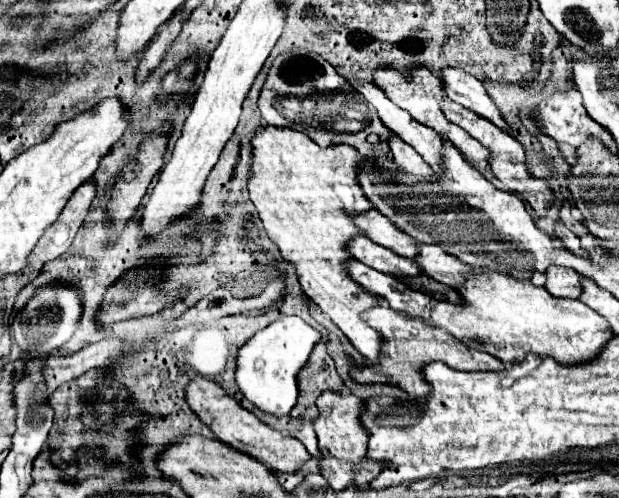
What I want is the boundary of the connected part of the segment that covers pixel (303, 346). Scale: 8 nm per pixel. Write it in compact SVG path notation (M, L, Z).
M283 317L251 337L237 357L237 385L245 399L255 403L263 413L283 417L289 415L297 401L297 373L307 363L319 333L301 317Z

